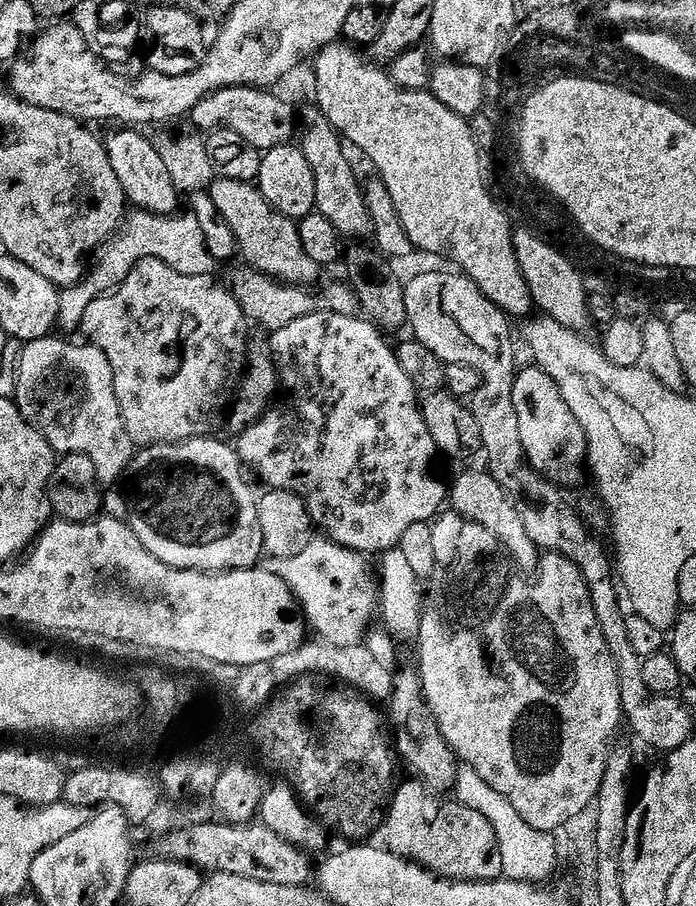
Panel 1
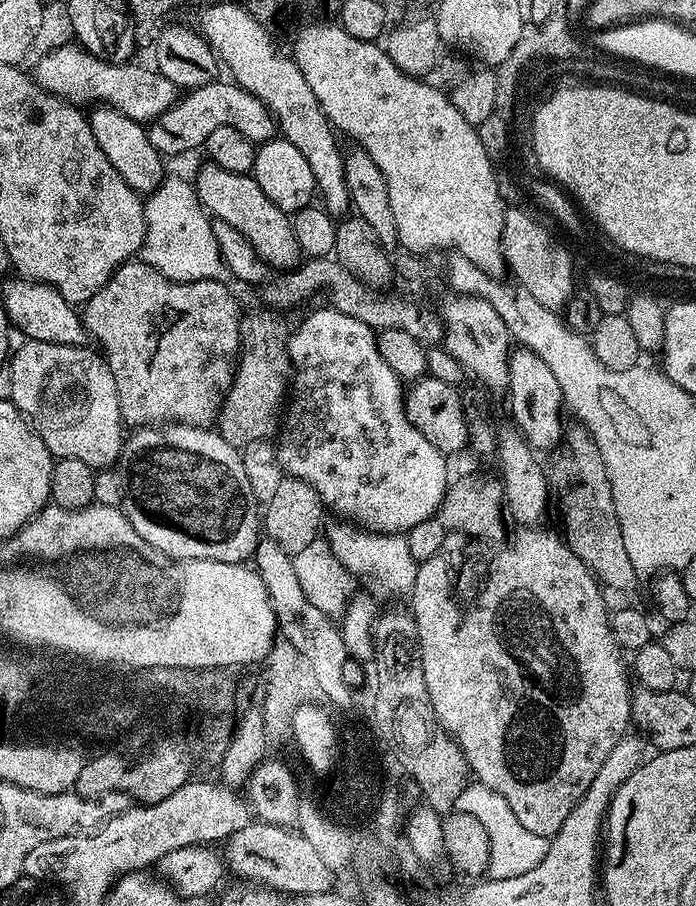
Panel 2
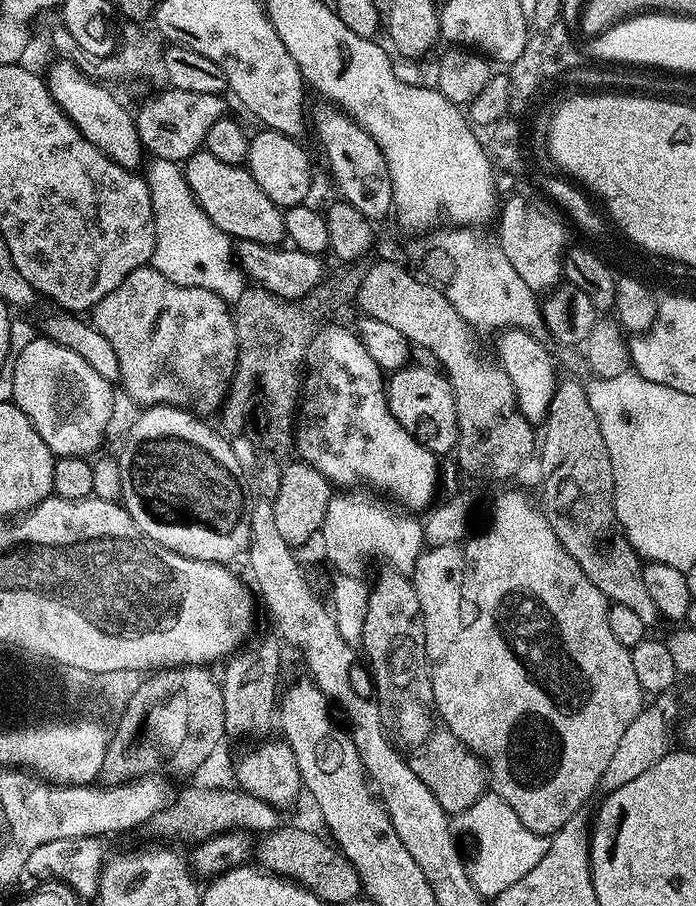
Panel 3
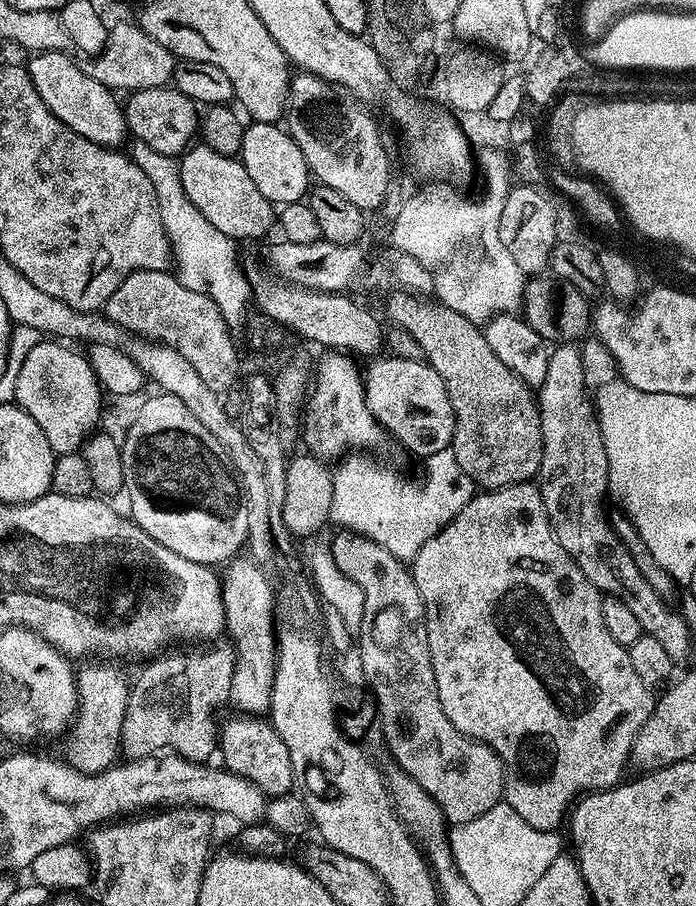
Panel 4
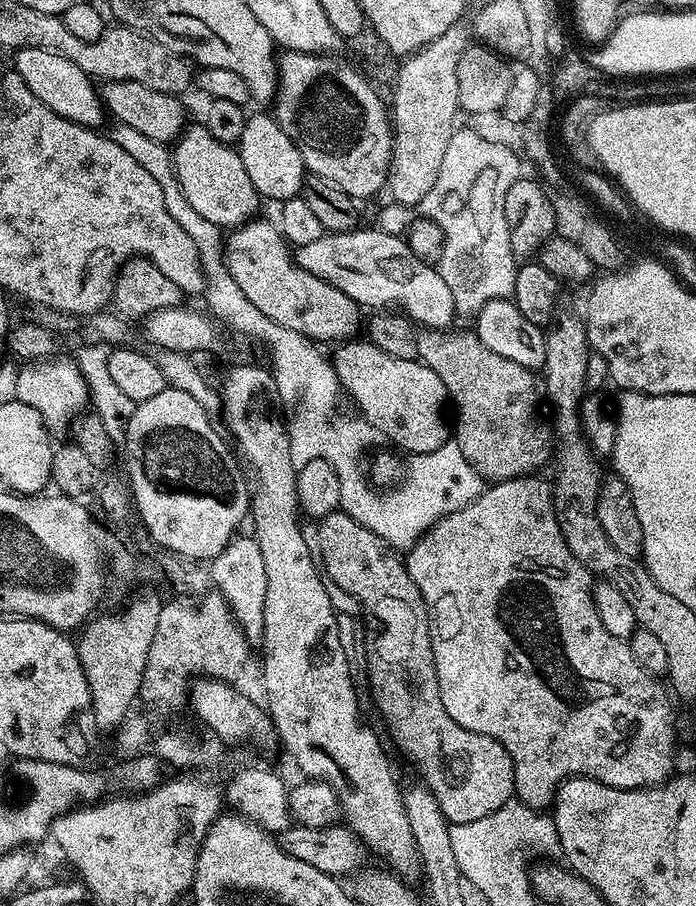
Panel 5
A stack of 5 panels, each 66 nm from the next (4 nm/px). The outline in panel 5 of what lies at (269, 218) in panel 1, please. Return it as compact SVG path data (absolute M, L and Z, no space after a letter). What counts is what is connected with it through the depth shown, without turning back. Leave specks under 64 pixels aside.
M189 123L175 141L171 153L172 169L176 171L182 194L186 194L186 202L190 202L206 222L214 222L222 230L233 230L259 213L256 211L262 205L262 198L258 190L254 190L254 182L250 182L246 166L242 166L239 151L214 138L203 123Z

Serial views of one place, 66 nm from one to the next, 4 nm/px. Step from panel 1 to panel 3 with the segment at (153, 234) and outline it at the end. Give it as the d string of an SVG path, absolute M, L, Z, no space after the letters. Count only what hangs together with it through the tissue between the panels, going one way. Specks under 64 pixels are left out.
M159 161L160 185L152 188L152 213L156 219L156 245L150 261L151 267L161 272L167 280L173 280L178 286L187 288L205 288L222 299L233 302L242 294L246 277L236 262L233 237L227 236L202 210L202 206L194 198L190 186L184 177L183 167L174 161Z

